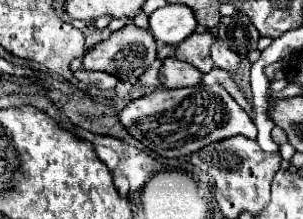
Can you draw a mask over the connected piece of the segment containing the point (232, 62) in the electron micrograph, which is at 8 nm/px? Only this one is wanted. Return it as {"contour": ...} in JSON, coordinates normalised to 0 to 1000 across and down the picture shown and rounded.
{"contour":[[[713,183],[700,201],[700,274],[713,292],[713,311],[733,311],[733,320],[779,320],[792,301],[792,256],[779,237],[766,237],[759,219],[746,219],[726,183]]]}

